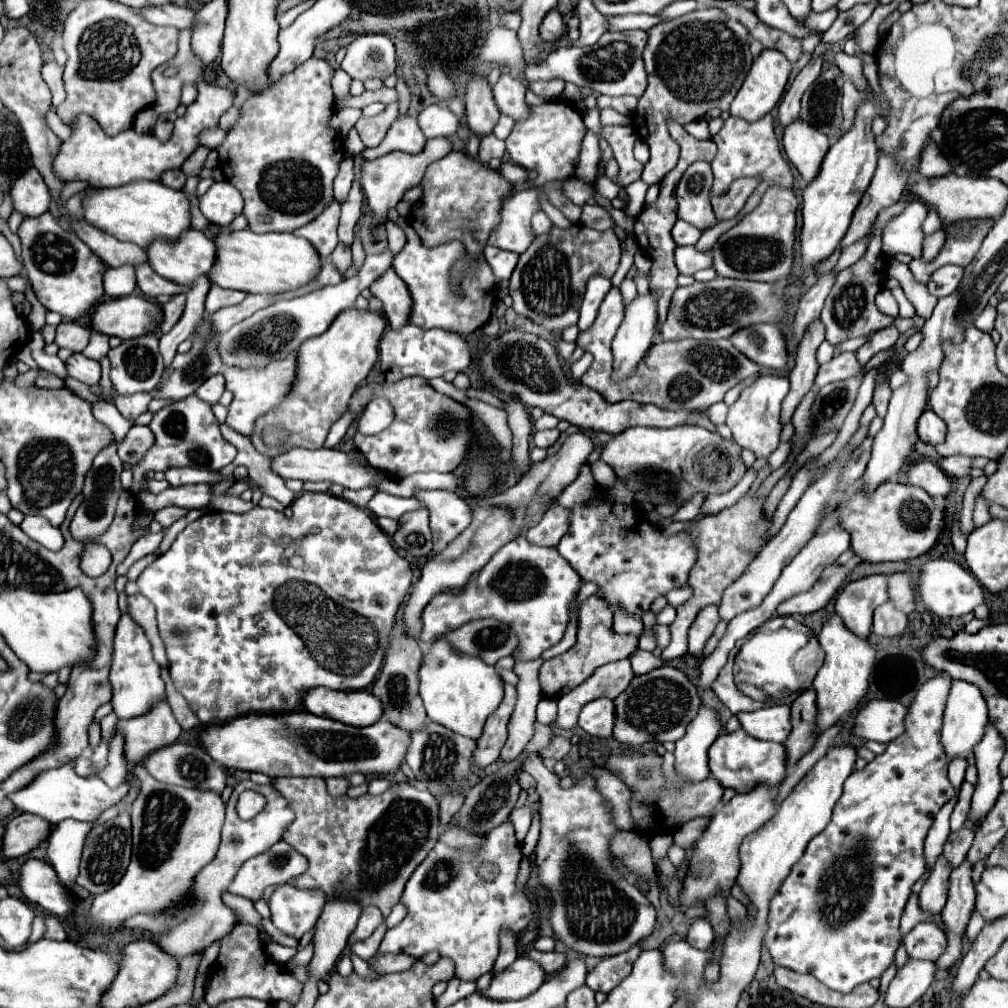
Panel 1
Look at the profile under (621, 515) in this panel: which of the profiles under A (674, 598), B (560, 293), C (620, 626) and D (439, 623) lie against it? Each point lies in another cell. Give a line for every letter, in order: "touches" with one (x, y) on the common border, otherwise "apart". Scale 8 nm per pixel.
A: touches (675, 587)
B: apart
C: touches (625, 609)
D: touches (569, 563)

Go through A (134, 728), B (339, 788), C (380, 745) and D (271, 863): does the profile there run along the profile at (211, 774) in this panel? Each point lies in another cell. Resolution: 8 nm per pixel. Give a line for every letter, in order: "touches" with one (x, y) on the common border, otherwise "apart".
A: touches (158, 749)
B: apart
C: touches (212, 757)
D: apart

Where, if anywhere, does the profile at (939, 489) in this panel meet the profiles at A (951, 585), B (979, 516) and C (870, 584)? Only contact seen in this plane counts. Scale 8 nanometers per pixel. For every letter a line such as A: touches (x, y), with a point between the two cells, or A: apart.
A: apart
B: apart
C: apart

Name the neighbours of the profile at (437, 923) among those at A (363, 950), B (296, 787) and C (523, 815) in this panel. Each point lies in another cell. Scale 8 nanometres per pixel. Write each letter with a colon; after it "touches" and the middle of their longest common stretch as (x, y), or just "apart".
A: touches (382, 939)
B: touches (418, 866)
C: touches (514, 830)

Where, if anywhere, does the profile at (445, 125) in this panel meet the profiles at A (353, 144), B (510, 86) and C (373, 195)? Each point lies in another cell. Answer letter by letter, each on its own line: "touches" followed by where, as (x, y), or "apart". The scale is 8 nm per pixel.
A: apart
B: apart
C: touches (438, 136)

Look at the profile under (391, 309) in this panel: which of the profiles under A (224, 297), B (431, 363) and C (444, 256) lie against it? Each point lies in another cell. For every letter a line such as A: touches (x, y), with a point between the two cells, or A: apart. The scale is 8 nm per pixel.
A: apart
B: touches (398, 328)
C: touches (408, 291)

